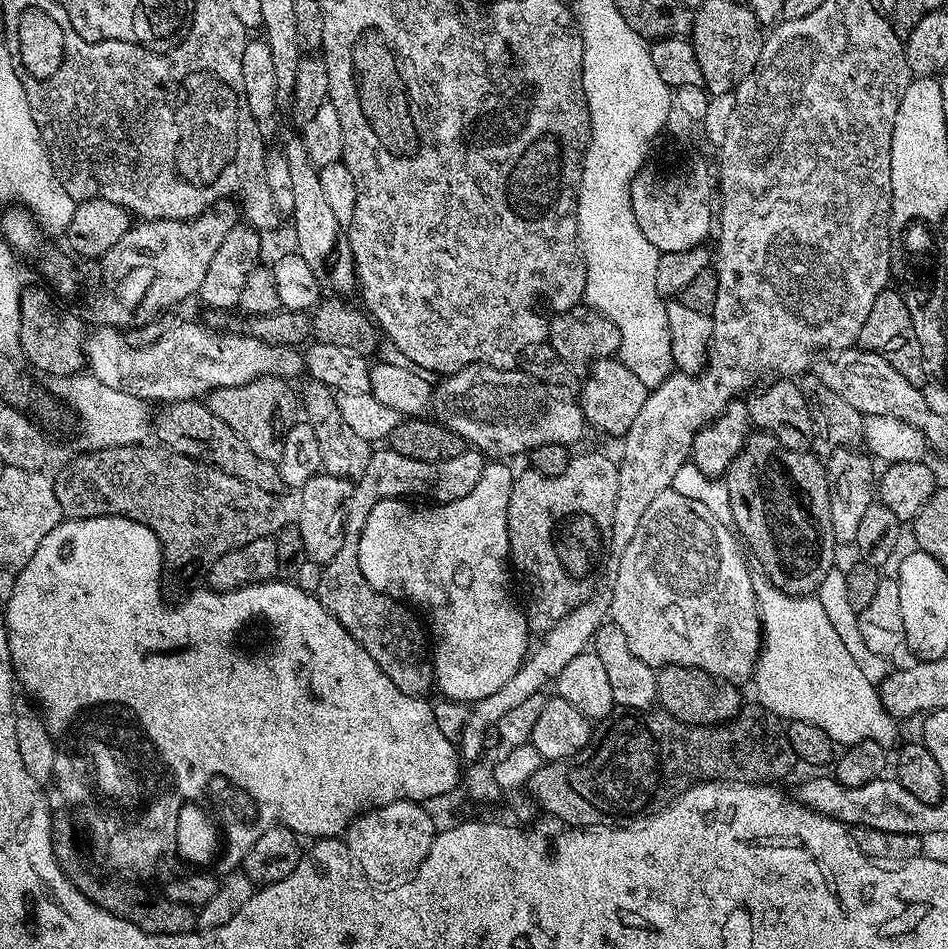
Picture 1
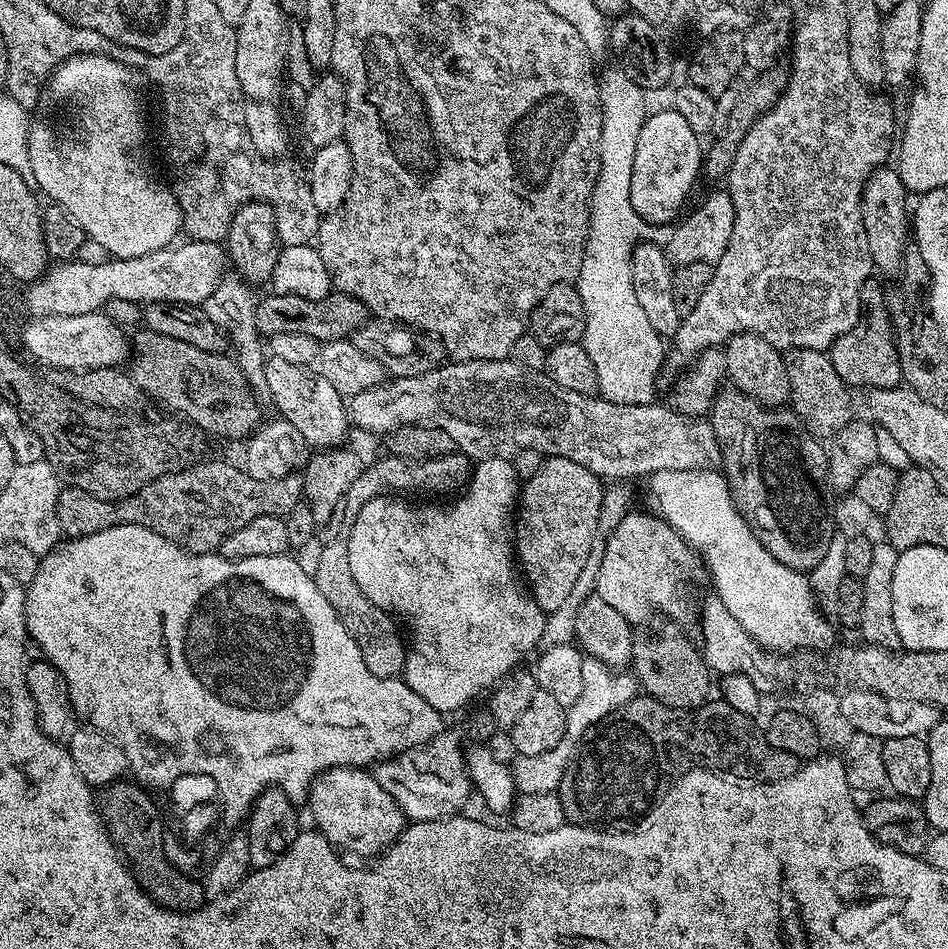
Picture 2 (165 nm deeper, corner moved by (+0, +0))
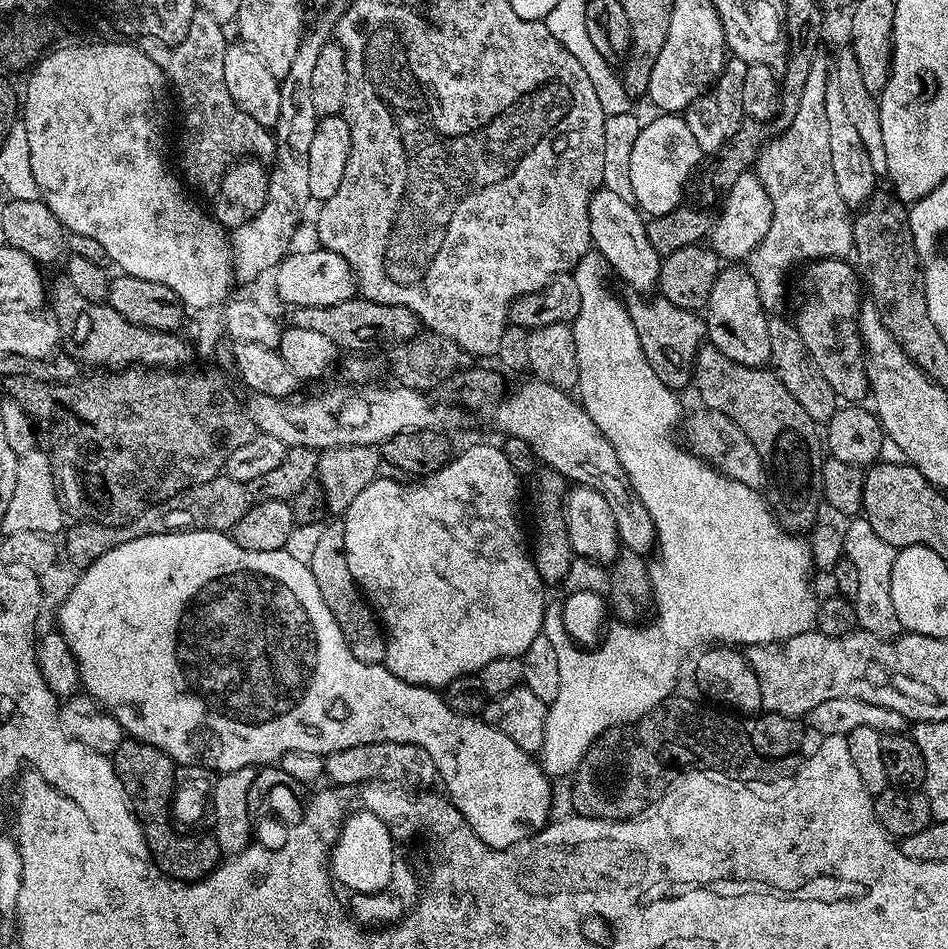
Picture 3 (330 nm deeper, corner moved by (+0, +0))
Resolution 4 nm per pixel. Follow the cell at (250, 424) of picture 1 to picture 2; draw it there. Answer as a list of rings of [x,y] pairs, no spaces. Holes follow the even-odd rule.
[[[144,330],[141,333],[136,344],[134,340],[130,375],[147,397],[154,396],[166,407],[173,408],[176,411],[173,413],[191,422],[201,433],[216,433],[226,441],[247,437],[261,423],[260,412],[244,385],[242,369],[231,355],[198,350],[198,346],[178,342],[178,338],[166,338],[157,332]]]

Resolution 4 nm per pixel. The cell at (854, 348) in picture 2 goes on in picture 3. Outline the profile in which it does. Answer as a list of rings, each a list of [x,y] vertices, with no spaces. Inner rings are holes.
[[[844,258],[817,260],[807,265],[808,273],[804,276],[804,301],[796,312],[794,325],[809,360],[816,369],[830,382],[837,397],[848,402],[856,402],[860,395],[869,391],[868,372],[864,368],[864,339],[860,336],[860,325],[855,319],[844,316],[844,312],[859,313],[862,307],[858,272]]]

